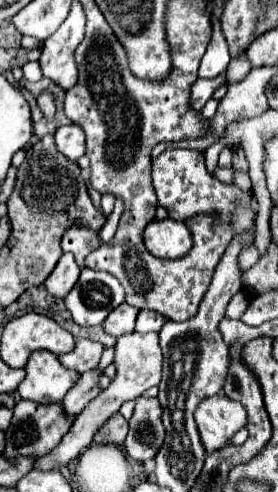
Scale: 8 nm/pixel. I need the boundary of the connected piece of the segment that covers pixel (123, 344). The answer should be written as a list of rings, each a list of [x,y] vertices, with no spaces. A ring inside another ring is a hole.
[[[130,333],[130,335],[122,335],[118,337],[116,343],[116,359],[114,365],[118,369],[114,383],[108,385],[108,389],[104,389],[96,399],[92,399],[84,411],[72,421],[72,427],[68,429],[68,433],[62,437],[62,441],[58,443],[58,447],[54,451],[50,451],[48,455],[44,455],[42,459],[38,459],[34,463],[32,469],[38,471],[52,471],[58,465],[68,465],[70,461],[74,461],[84,449],[88,449],[92,445],[92,439],[96,435],[96,431],[114,415],[118,413],[118,409],[122,407],[122,403],[126,401],[136,401],[146,389],[150,389],[152,385],[160,383],[160,371],[162,371],[162,351],[158,345],[158,335],[138,335],[138,333]]]

